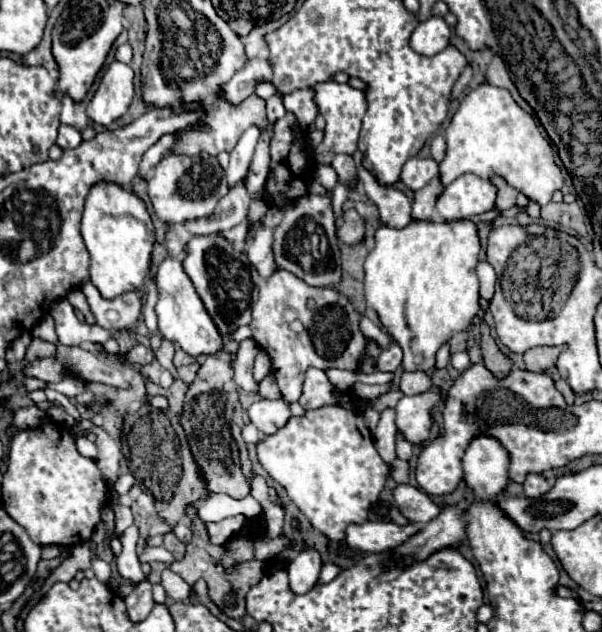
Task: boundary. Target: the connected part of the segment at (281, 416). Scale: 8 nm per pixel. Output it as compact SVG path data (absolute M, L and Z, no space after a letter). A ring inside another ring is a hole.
M260 399L250 405L248 417L256 425L256 429L270 435L270 433L276 433L282 425L286 425L292 413L290 413L288 403L284 403L282 399L276 399L276 401Z

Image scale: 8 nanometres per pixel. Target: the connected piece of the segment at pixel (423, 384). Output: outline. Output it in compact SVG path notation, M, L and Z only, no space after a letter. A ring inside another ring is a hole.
M414 371L414 373L404 373L400 379L400 389L404 395L418 395L424 393L432 387L432 379L424 371Z

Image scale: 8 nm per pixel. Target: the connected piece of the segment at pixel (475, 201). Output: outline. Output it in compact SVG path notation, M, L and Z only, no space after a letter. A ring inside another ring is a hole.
M466 173L446 187L442 197L438 199L436 211L446 221L468 219L472 215L480 215L492 209L494 199L496 199L496 187L490 185L490 181Z

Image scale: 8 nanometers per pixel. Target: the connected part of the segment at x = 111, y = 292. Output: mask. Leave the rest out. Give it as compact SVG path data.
M98 181L84 205L82 237L90 253L90 279L106 299L126 291L140 289L150 267L150 255L156 243L154 225L144 201L130 189L114 181Z

